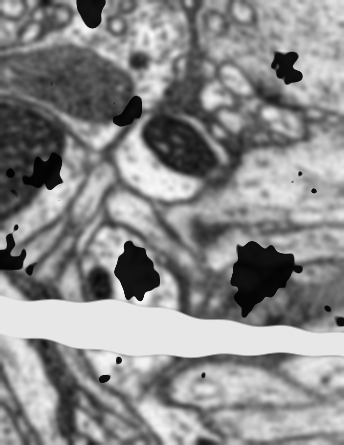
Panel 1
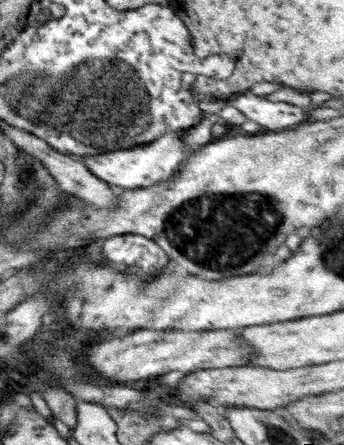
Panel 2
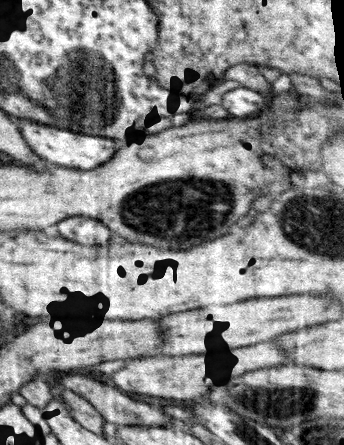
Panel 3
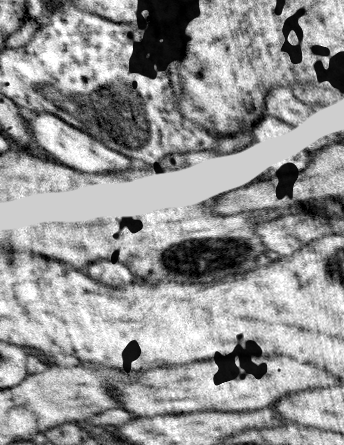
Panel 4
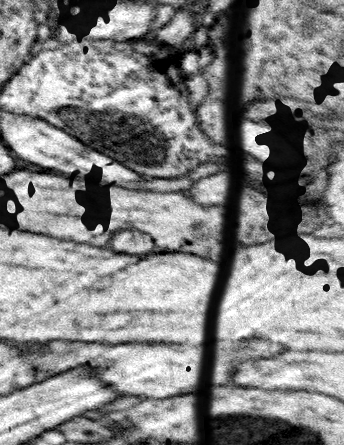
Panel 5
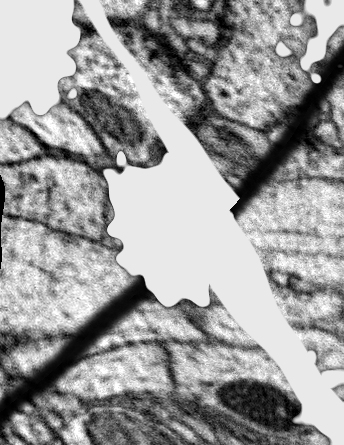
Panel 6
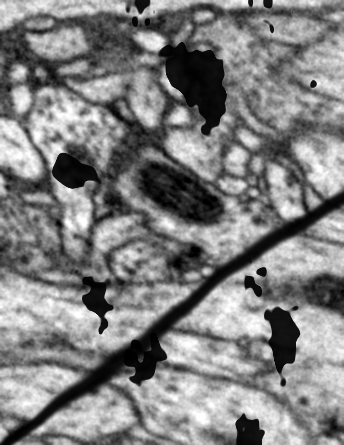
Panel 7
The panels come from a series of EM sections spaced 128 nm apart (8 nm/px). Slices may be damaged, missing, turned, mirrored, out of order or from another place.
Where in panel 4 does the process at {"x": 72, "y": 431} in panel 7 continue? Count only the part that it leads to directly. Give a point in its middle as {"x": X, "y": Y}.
{"x": 176, "y": 437}

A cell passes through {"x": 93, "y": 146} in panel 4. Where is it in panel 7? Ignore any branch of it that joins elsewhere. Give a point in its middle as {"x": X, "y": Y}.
{"x": 2, "y": 140}

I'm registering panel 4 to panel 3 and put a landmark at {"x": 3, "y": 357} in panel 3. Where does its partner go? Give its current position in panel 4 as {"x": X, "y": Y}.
{"x": 30, "y": 391}

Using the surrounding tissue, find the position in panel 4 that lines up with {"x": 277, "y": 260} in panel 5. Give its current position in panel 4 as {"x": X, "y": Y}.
{"x": 315, "y": 264}

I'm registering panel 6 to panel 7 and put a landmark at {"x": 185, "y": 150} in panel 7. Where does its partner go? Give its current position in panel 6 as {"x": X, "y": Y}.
{"x": 229, "y": 96}

